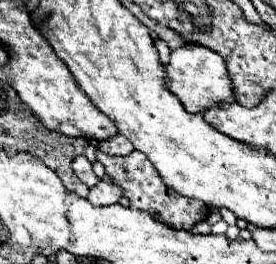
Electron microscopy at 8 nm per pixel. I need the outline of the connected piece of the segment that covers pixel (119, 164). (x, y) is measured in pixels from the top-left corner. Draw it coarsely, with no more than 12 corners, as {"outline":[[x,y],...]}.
{"outline":[[141,151],[109,157],[105,171],[129,207],[187,231],[209,207],[167,187]]}

